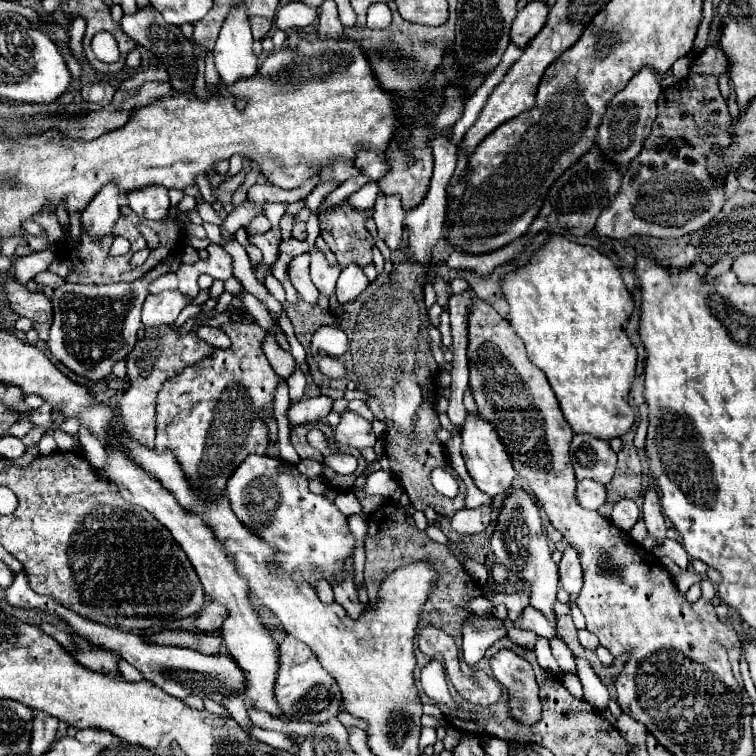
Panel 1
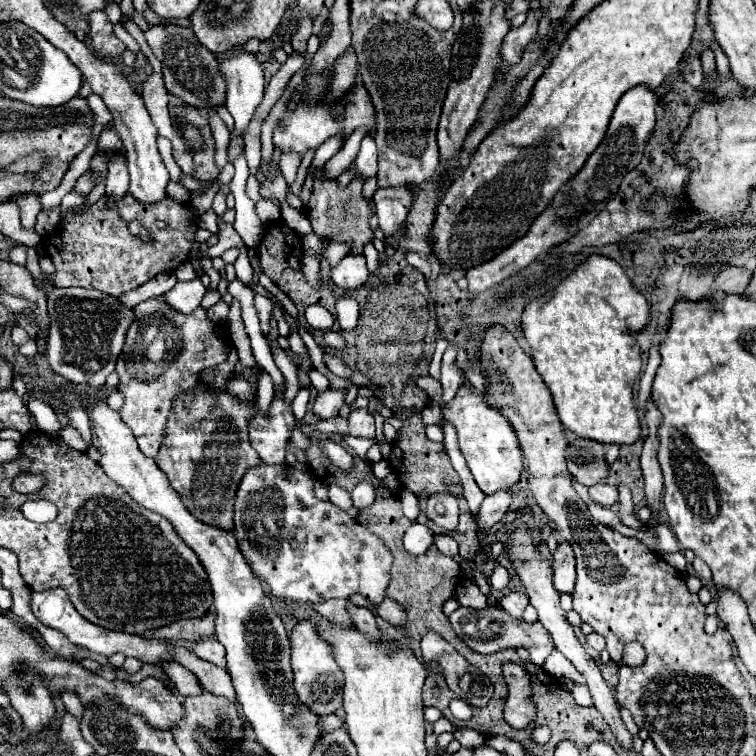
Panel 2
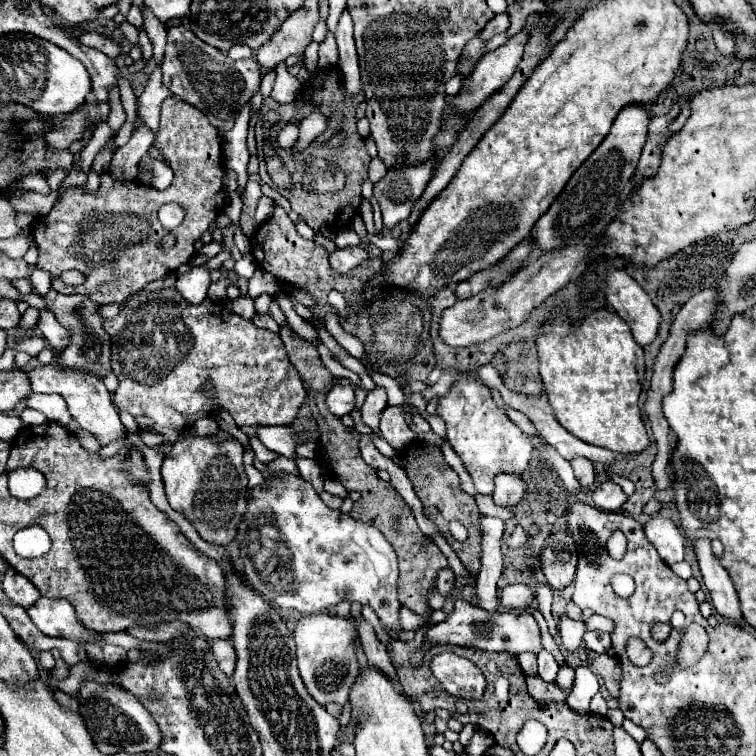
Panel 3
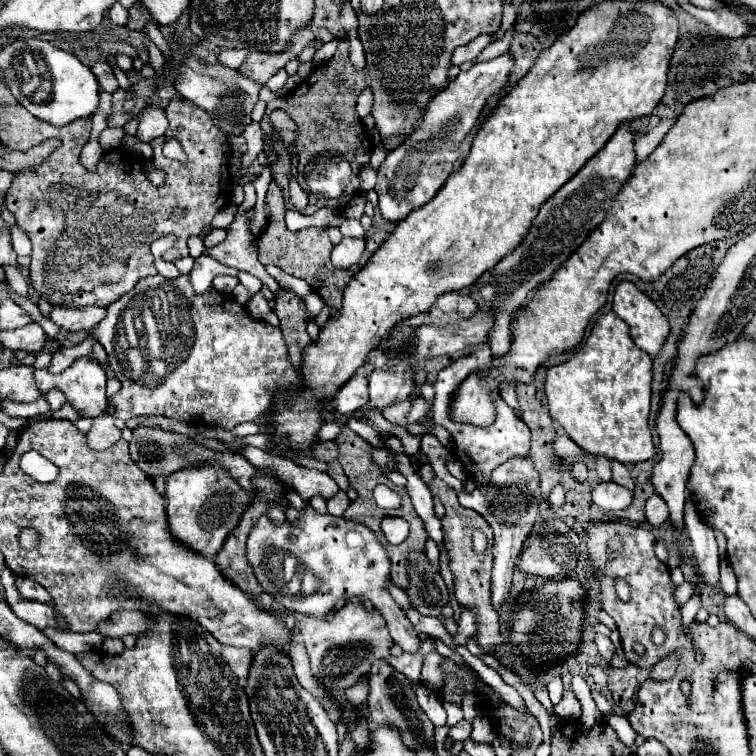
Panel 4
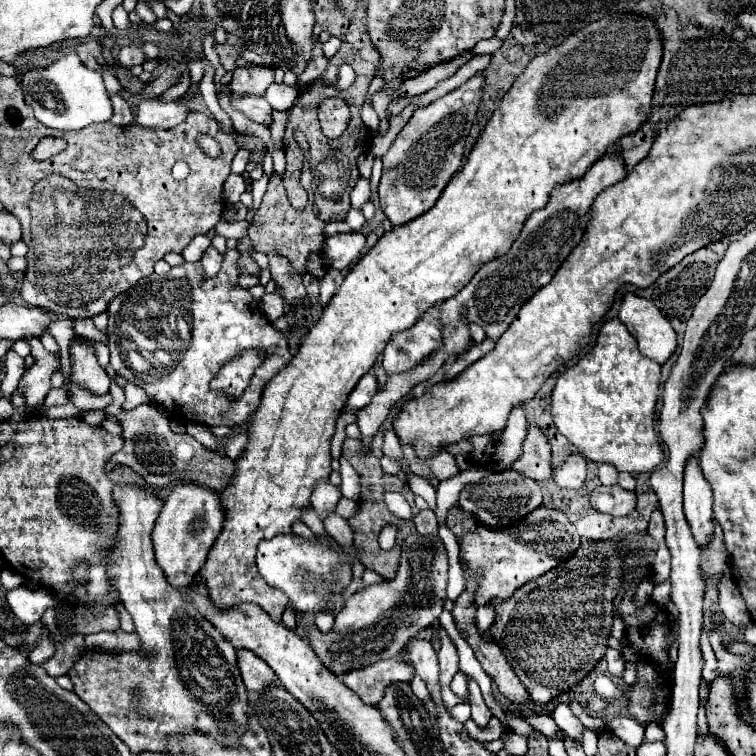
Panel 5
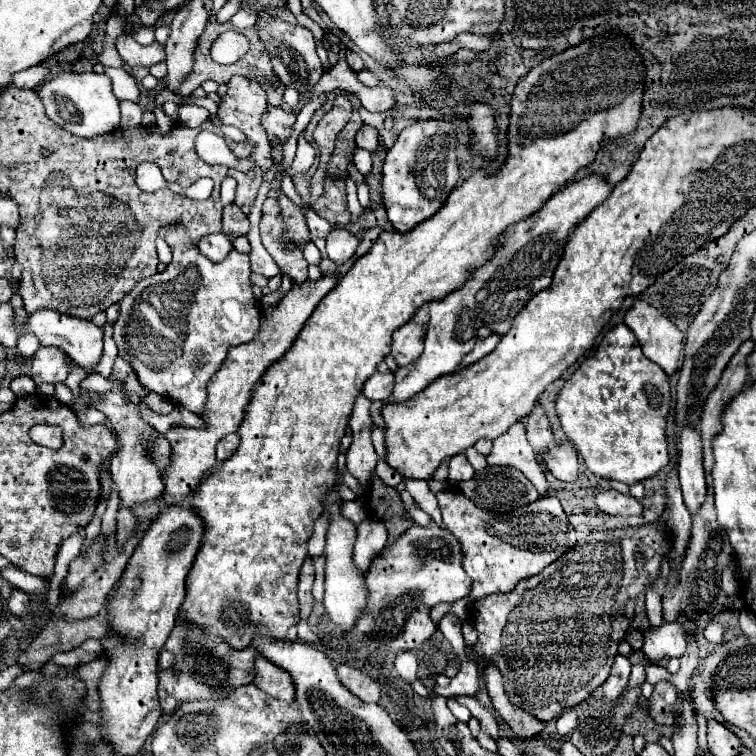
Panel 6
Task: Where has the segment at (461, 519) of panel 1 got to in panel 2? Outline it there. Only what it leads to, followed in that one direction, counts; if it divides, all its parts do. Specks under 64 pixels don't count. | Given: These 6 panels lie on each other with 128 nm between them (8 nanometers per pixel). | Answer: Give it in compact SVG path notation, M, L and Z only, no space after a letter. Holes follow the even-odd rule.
M500 490L500 492L492 494L492 496L486 496L476 522L480 522L482 526L494 526L508 512L510 504L512 504L510 490Z

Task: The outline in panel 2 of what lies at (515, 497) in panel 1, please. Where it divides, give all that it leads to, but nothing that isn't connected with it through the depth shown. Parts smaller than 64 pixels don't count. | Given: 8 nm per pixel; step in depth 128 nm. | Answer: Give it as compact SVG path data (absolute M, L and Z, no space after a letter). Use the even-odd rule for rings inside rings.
M520 528L520 530L516 530L514 534L510 534L510 540L508 540L508 544L506 544L506 550L508 550L508 556L510 556L512 564L514 564L514 568L516 568L518 578L522 580L522 584L524 584L524 588L526 588L526 594L530 596L530 604L538 610L540 622L542 622L544 628L552 634L554 646L556 646L556 648L580 670L580 674L588 680L588 688L590 688L590 694L592 694L592 698L594 698L594 704L596 704L596 708L600 710L600 714L604 716L604 720L608 722L608 726L610 726L612 734L616 736L616 740L620 740L620 744L622 744L624 748L632 750L632 740L634 740L634 736L626 730L626 726L624 726L624 722L622 722L622 718L620 718L620 714L618 714L618 704L616 704L616 700L614 700L612 690L610 690L608 684L604 682L604 678L602 678L602 674L600 674L596 662L590 658L590 654L588 654L588 652L582 648L582 644L578 642L572 624L566 620L566 612L560 608L560 598L558 598L558 592L556 592L554 584L552 584L552 560L540 554L540 548L532 542L532 534L530 534L526 528Z

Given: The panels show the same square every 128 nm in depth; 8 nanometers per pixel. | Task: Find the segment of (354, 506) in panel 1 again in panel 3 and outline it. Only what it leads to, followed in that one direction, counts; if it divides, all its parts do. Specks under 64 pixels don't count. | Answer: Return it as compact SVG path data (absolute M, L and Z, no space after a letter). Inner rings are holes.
M326 478L326 482L324 482L324 490L326 490L328 494L334 494L334 496L342 496L342 498L348 496L346 488L344 488L338 480L334 480L334 478Z

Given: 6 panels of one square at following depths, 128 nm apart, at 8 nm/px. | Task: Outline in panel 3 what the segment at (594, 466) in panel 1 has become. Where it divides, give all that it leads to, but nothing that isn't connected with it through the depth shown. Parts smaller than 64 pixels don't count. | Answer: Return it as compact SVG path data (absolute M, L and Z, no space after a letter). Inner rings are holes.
M574 458L572 460L572 468L574 468L574 474L578 478L578 482L588 488L594 484L594 464L586 458Z

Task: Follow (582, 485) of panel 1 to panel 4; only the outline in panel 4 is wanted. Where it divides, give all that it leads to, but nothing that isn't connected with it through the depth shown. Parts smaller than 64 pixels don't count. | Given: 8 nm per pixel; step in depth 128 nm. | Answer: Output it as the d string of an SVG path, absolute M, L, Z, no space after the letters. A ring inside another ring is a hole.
M600 482L592 490L592 502L602 510L626 510L632 504L634 492L616 484L616 482Z

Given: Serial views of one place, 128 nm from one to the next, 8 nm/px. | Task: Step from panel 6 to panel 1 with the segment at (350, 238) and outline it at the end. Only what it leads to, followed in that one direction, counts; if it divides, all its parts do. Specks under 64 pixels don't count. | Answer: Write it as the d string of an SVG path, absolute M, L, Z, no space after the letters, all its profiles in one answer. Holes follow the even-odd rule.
M348 264L336 282L336 298L338 302L350 302L354 300L364 288L368 286L368 278L362 272L362 268L358 264Z

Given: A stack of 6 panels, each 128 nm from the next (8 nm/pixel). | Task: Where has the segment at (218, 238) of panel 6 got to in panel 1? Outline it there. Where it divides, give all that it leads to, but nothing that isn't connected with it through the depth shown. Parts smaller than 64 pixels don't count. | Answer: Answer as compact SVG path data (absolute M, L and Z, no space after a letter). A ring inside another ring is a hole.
M164 290L156 296L146 296L142 308L142 324L160 326L160 324L174 324L178 314L192 302L190 296L182 294L180 290Z

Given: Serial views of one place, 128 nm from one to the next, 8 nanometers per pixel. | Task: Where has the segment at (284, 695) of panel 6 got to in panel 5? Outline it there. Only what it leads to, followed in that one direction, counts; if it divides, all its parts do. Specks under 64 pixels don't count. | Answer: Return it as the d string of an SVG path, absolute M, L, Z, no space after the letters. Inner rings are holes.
M238 650L238 666L240 666L246 688L252 692L264 692L264 688L272 688L280 684L272 668L268 668L264 660L260 660L256 654L248 650Z

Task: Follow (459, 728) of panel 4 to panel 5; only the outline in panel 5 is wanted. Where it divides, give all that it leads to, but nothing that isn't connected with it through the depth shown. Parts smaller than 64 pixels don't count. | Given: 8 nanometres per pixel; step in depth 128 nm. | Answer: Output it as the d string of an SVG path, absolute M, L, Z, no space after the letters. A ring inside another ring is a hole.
M492 718L492 728L486 726L486 728L480 728L476 726L472 720L466 722L466 730L472 738L476 738L478 742L492 742L496 738L502 736L502 726L500 726L500 720L498 718Z

